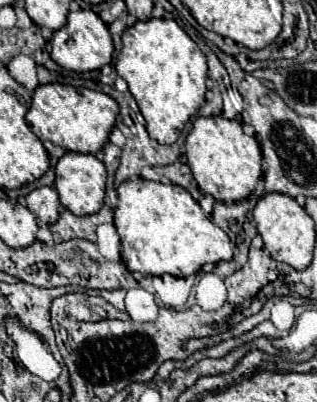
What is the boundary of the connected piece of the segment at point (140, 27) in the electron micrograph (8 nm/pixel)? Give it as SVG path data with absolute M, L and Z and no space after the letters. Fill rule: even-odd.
M173 19L137 21L133 27L125 29L115 69L127 81L147 121L149 135L159 143L175 143L185 123L205 101L207 59L197 43Z

